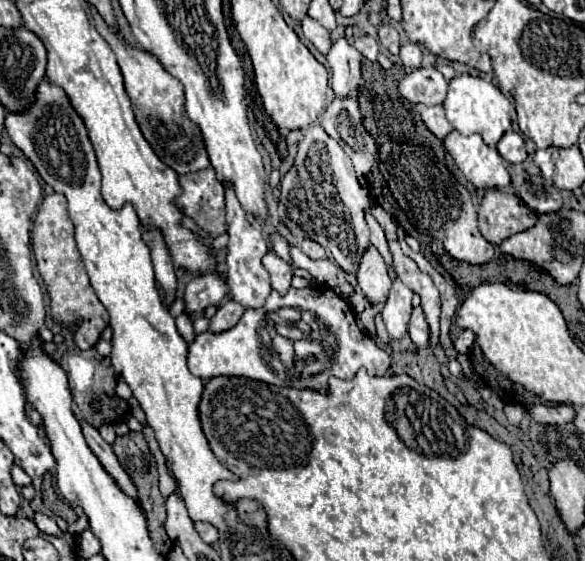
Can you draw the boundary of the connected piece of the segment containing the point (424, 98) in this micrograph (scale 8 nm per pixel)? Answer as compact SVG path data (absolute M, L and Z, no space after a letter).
M418 68L406 74L404 80L400 80L398 90L400 94L410 100L412 104L442 104L446 98L446 86L448 82L436 68Z

